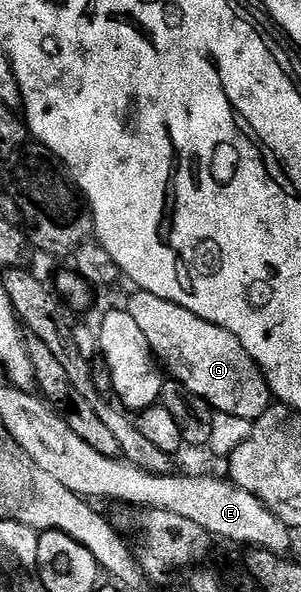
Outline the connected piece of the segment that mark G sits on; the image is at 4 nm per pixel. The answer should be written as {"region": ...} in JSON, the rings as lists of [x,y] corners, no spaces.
{"region":[[[135,290],[134,296],[127,303],[124,303],[124,310],[136,321],[136,326],[144,333],[148,339],[148,345],[154,351],[154,357],[164,368],[165,374],[171,380],[184,389],[196,393],[215,412],[230,415],[232,418],[242,418],[256,420],[272,405],[270,387],[266,383],[266,378],[262,376],[262,370],[250,354],[242,348],[240,341],[228,329],[220,329],[200,317],[196,313],[188,313],[180,305],[172,301],[164,301],[147,291]]]}

